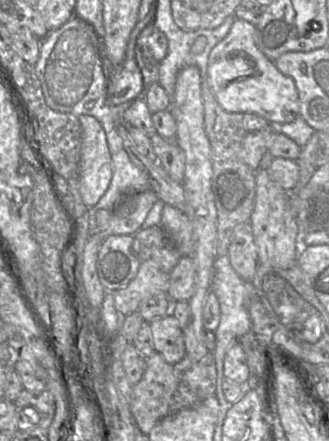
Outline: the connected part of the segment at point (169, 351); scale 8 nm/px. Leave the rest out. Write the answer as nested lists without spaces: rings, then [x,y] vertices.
[[[166,315],[152,321],[149,326],[154,348],[167,363],[176,364],[186,357],[183,330],[176,318],[172,315]]]

